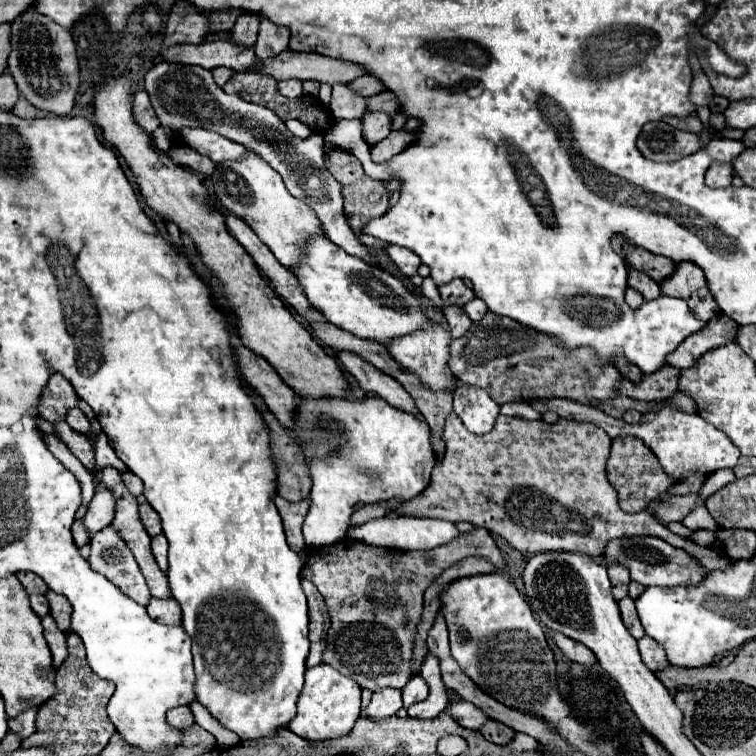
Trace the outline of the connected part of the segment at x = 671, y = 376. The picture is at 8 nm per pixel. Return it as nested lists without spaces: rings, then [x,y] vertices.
[[[665,365],[661,371],[655,371],[653,375],[643,375],[641,383],[633,383],[623,377],[621,387],[617,387],[617,391],[633,395],[633,399],[641,401],[663,401],[677,391],[677,377],[679,371]]]

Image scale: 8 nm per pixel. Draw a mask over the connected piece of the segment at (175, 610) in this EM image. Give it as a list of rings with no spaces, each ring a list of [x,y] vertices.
[[[151,599],[147,605],[147,613],[151,619],[163,625],[181,625],[181,607],[175,599]]]

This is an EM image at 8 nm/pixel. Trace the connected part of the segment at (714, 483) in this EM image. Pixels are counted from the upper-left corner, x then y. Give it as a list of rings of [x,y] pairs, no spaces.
[[[717,471],[717,473],[713,473],[713,475],[705,481],[705,485],[699,489],[697,495],[709,497],[711,493],[719,491],[721,487],[725,487],[727,483],[733,483],[733,481],[735,481],[735,473],[733,473],[733,471]]]

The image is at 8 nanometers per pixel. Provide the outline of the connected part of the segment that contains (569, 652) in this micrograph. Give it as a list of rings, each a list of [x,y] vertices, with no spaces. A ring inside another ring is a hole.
[[[553,633],[553,639],[557,643],[557,647],[575,663],[583,663],[583,665],[595,665],[597,659],[593,655],[593,651],[589,651],[585,645],[561,635],[561,633]]]

